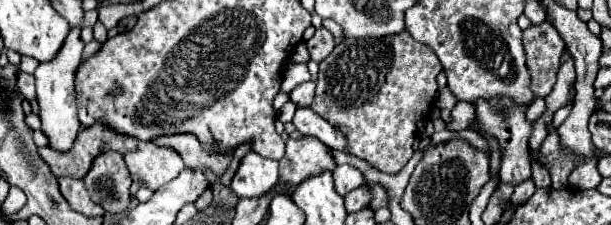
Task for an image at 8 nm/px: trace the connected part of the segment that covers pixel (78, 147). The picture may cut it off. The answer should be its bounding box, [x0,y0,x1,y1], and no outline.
[39,127,137,179]

